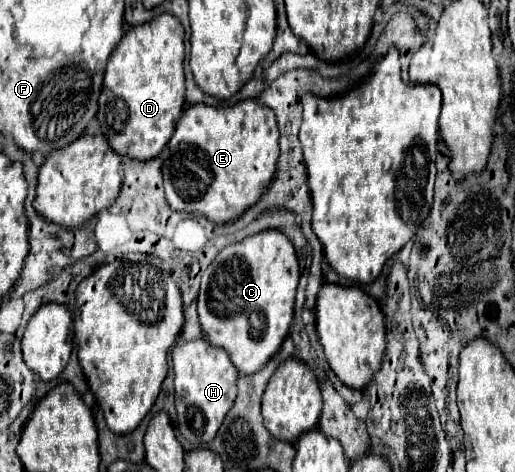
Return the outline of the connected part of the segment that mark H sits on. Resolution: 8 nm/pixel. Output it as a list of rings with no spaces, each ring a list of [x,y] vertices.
[[[206,337],[174,347],[172,359],[178,429],[182,437],[186,437],[190,443],[210,443],[216,437],[226,413],[234,405],[238,371],[232,365],[230,355],[222,347],[210,345]]]

